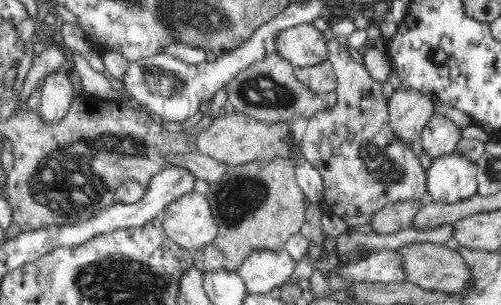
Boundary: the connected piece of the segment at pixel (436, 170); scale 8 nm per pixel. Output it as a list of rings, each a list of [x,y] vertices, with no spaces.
[[[443,154],[432,160],[426,172],[426,198],[435,204],[455,204],[455,202],[466,201],[470,196],[478,193],[476,163],[469,161],[463,155]]]

